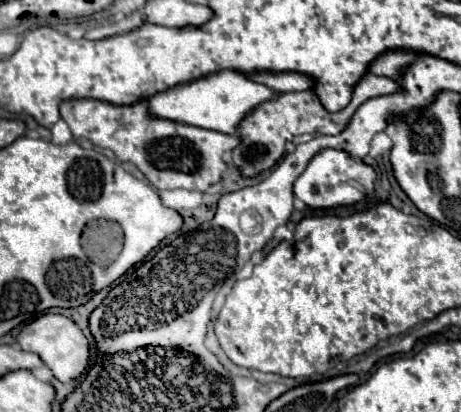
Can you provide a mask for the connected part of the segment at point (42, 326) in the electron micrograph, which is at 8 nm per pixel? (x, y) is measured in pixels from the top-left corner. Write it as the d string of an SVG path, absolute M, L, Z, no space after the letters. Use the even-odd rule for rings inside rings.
M47 312L39 316L37 320L29 322L19 334L17 344L21 350L37 354L53 372L53 376L59 382L69 382L73 378L79 378L89 368L89 342L83 336L83 332L77 328L77 324L61 314Z

